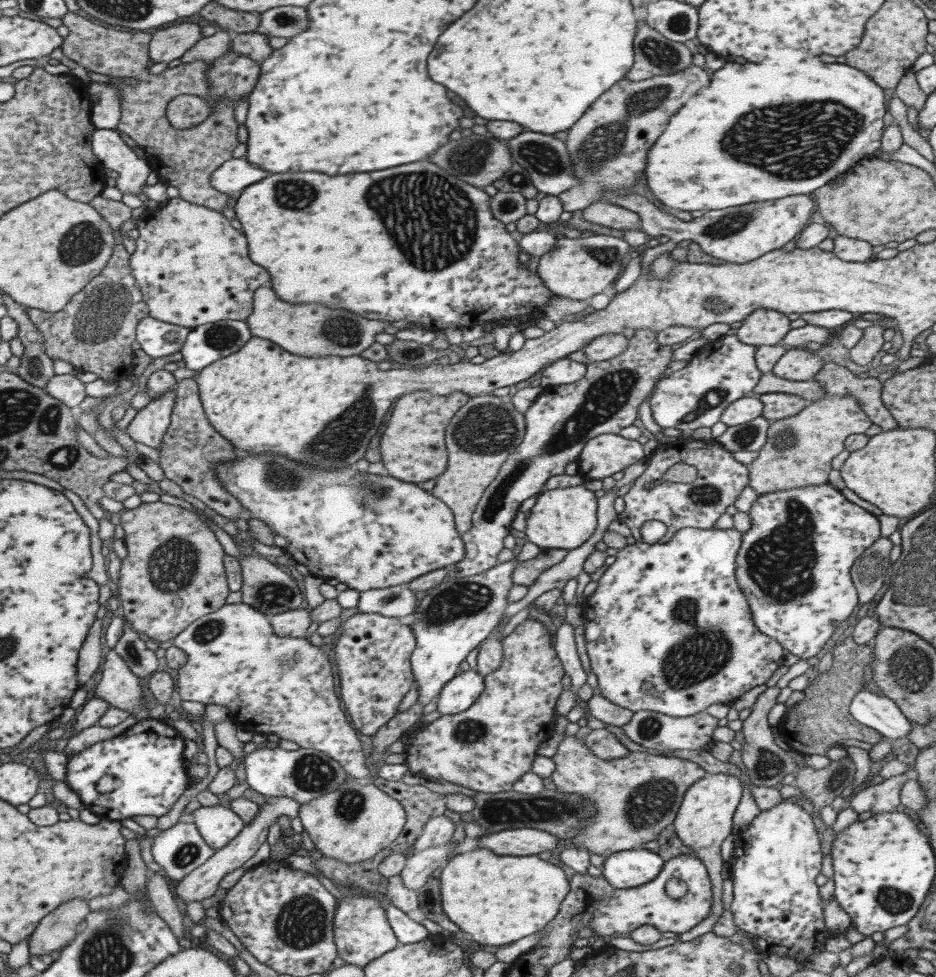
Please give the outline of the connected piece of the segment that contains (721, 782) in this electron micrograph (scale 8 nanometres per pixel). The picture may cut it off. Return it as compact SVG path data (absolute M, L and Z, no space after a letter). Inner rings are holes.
M716 773L715 775L705 774L703 778L696 780L682 796L671 828L675 831L681 844L690 848L692 854L704 864L712 884L712 903L709 916L705 920L690 928L689 931L678 934L674 940L687 942L710 932L723 911L721 908L721 882L723 882L723 878L719 874L721 874L721 866L724 862L719 855L719 846L732 832L732 816L739 804L741 795L742 784L738 777Z

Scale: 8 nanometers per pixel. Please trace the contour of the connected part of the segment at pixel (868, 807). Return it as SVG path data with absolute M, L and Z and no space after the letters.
M905 765L905 773L884 779L879 784L871 784L855 794L852 793L845 804L849 805L857 814L869 812L873 815L879 812L893 812L900 803L901 785L914 775L913 765Z

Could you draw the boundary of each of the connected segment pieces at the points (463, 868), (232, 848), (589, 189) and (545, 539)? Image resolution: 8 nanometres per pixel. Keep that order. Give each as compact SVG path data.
M476 848L451 857L440 869L440 905L445 916L479 945L509 944L539 932L557 914L569 885L563 870L547 863L546 855L497 856L486 848Z
M271 796L273 802L265 803L258 807L258 813L256 817L249 824L245 824L239 831L239 834L235 836L233 840L230 840L223 848L216 850L203 864L200 864L197 868L194 868L191 872L188 872L187 876L177 881L174 888L177 898L183 900L183 902L191 902L192 900L205 900L212 899L219 888L217 882L223 878L229 872L233 872L235 868L239 868L243 863L248 861L253 853L260 847L260 844L265 841L267 833L267 826L271 822L276 822L278 816L285 815L290 818L298 816L298 806L293 799L286 796Z
M691 64L680 72L651 76L646 80L631 81L624 78L603 92L602 96L595 100L595 104L591 104L591 108L587 108L587 112L567 130L565 149L577 170L574 176L580 180L580 183L557 195L562 202L562 209L565 212L583 210L586 206L602 200L602 190L619 192L619 190L627 190L631 184L635 184L637 182L635 176L639 176L645 168L645 156L647 156L647 150L651 148L649 144L653 144L655 138L661 134L661 130L667 124L667 118L673 116L683 106L683 103L695 96L695 92L699 92L699 88L707 86L709 76L710 72L703 67Z
M583 485L546 490L538 495L535 504L527 512L525 520L526 539L540 550L578 548L596 527L597 498Z

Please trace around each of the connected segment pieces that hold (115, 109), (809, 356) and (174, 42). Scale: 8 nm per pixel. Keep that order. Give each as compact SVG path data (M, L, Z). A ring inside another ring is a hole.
M91 82L88 94L97 96L97 102L90 107L90 121L96 129L116 130L120 119L120 96L116 86L109 83Z
M798 347L785 351L770 372L787 380L806 381L814 378L822 365L816 351Z
M183 22L177 26L157 30L150 36L148 45L149 64L155 62L171 62L179 58L201 38L201 27L197 24Z

